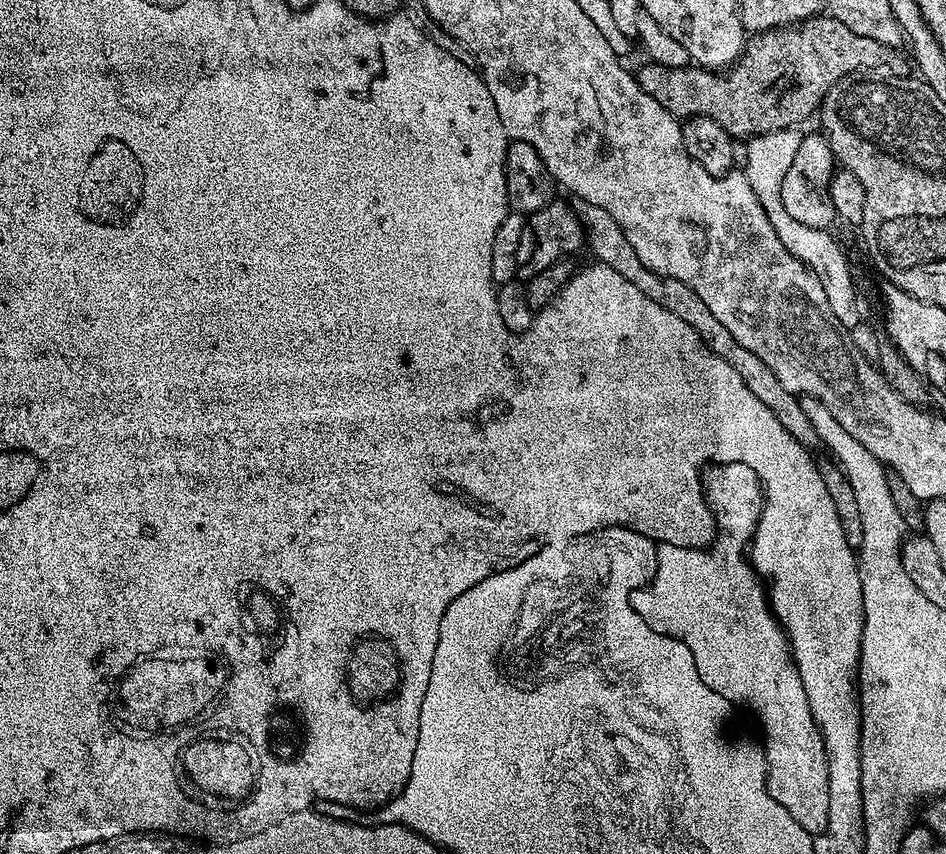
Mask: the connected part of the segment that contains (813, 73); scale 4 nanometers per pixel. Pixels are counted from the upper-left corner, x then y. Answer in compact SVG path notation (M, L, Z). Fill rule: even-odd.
M817 14L799 26L755 33L745 43L739 60L727 70L699 66L671 68L645 62L638 71L638 79L642 90L671 116L709 116L732 137L751 138L783 128L796 128L807 116L815 117L830 86L843 76L865 70L908 76L910 60L902 53L900 48L854 34L850 26L842 26L842 22L830 14Z

